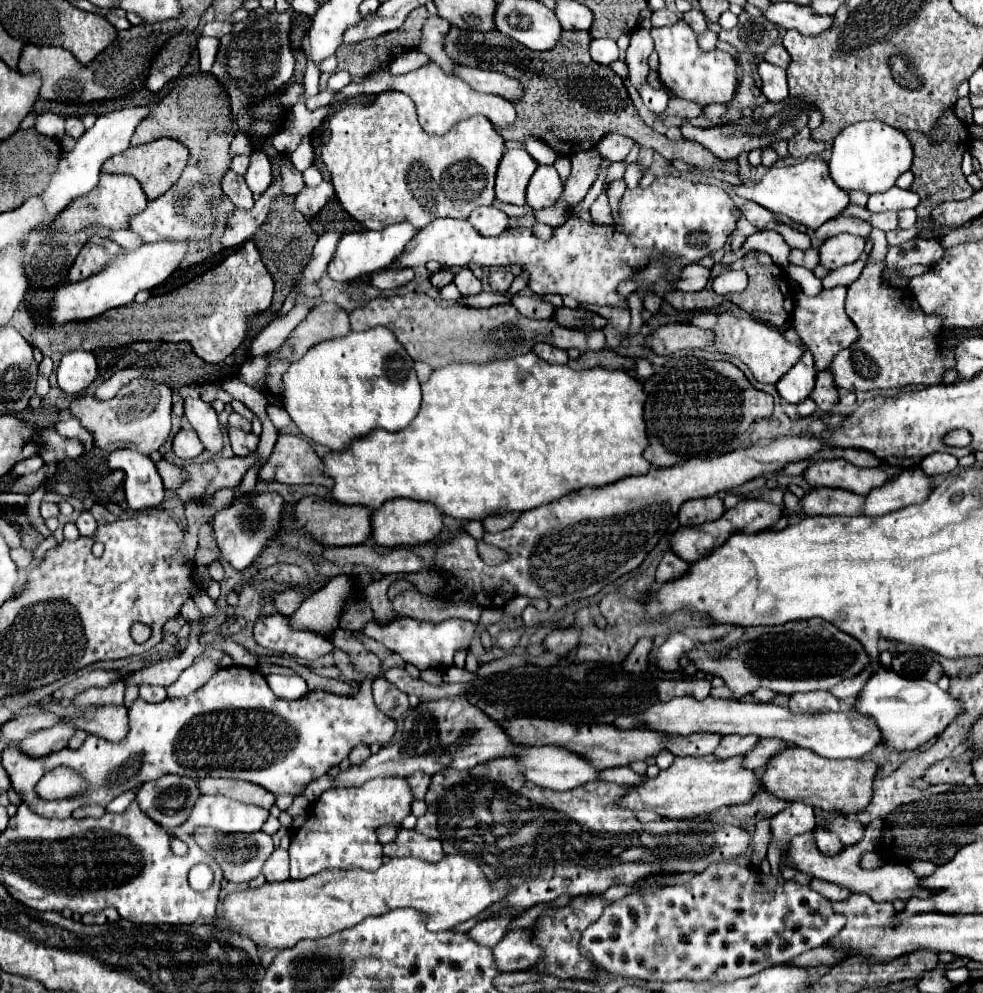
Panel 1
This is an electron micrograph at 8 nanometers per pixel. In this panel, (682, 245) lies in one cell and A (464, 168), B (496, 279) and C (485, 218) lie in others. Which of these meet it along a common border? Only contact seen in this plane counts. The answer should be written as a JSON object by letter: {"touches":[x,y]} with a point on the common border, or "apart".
{"A":{"touches":[442,217]},"B":{"touches":[500,267]},"C":{"touches":[480,233]}}

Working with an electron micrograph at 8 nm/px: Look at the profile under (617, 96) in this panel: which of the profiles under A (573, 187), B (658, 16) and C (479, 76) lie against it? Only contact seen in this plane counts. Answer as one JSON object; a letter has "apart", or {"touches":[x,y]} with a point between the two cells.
{"A":{"touches":[580,151]},"B":"apart","C":{"touches":[501,73]}}

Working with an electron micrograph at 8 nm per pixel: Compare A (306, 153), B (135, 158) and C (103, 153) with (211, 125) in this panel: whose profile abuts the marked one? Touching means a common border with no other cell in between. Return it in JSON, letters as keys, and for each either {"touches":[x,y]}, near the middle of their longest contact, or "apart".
{"A":"apart","B":{"touches":[166,137]},"C":{"touches":[139,124]}}

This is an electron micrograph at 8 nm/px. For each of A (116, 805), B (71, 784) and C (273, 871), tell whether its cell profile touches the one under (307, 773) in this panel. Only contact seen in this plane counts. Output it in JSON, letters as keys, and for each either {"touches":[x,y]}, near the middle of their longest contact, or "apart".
{"A":{"touches":[117,796]},"B":{"touches":[61,797]},"C":"apart"}

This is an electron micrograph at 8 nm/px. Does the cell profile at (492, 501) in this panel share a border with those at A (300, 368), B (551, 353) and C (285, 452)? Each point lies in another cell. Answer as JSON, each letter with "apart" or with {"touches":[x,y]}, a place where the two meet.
{"A":{"touches":[384,429]},"B":{"touches":[547,361]},"C":{"touches":[327,474]}}

